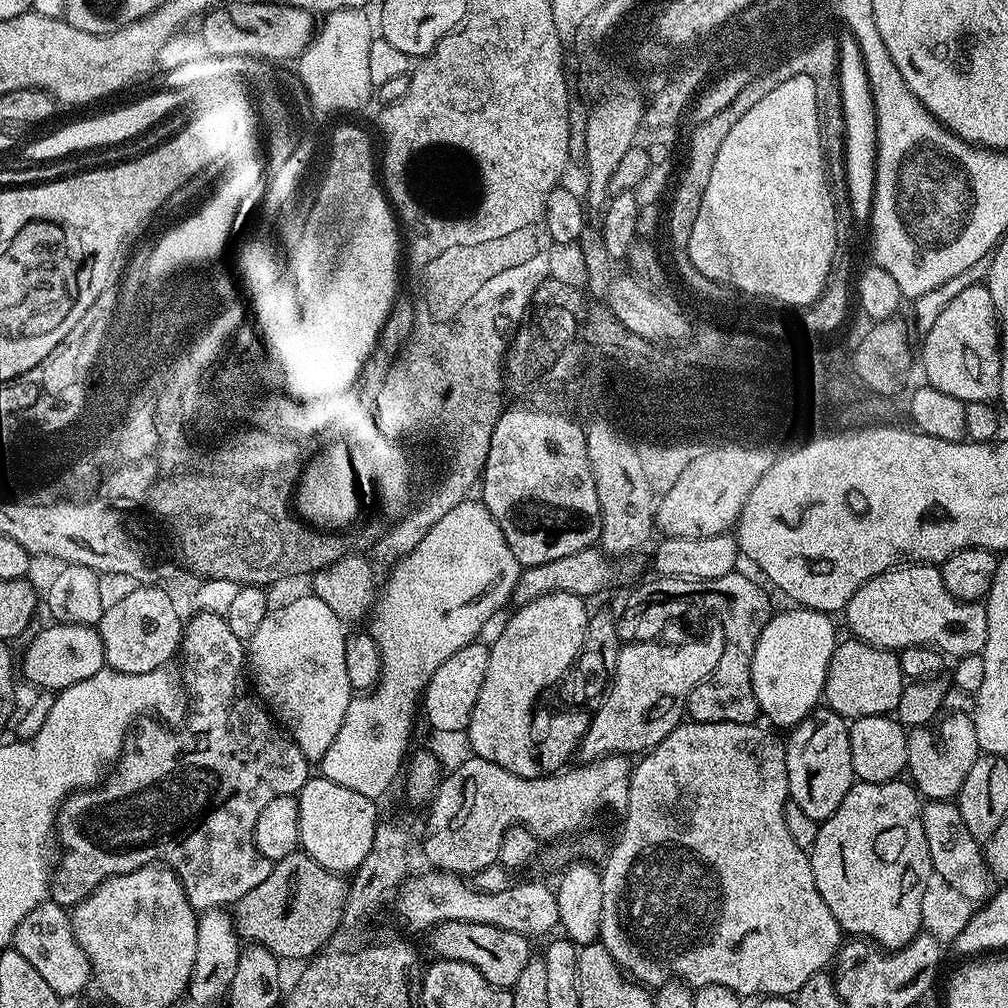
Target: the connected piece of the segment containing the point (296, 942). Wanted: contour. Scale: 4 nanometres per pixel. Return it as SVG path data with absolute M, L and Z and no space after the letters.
M298 850L275 861L265 880L231 909L236 934L249 945L261 944L281 961L307 961L338 930L346 906L348 885L349 881L341 873L318 866L314 858Z

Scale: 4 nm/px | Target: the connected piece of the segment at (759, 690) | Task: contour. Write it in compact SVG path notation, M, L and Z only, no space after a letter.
M788 606L785 612L777 611L768 619L754 646L752 689L760 707L759 715L765 716L769 725L791 730L821 703L830 658L838 643L832 620L827 612L799 606Z

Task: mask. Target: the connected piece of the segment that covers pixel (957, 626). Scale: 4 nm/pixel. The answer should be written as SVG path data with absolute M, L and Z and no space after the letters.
M930 564L903 565L893 568L891 572L883 572L870 582L866 582L850 598L848 607L842 613L843 619L848 619L848 628L853 637L872 644L875 648L899 650L910 646L931 644L948 658L975 656L983 653L986 642L986 610L984 604L971 600L956 600L946 590L939 567Z

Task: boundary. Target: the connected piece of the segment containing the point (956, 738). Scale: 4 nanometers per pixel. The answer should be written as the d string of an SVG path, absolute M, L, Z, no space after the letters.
M967 711L952 712L949 716L941 715L934 726L914 728L908 732L906 772L917 793L925 801L952 800L959 797L962 782L966 774L970 774L970 766L974 766L981 754L971 715Z

